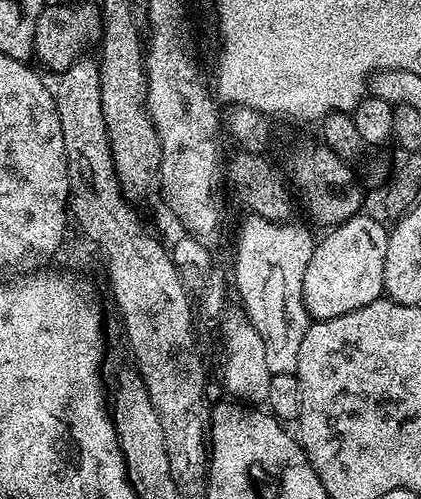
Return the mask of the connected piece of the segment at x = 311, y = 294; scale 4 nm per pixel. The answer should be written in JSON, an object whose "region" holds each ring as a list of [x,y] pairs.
{"region":[[[357,215],[343,224],[335,226],[324,238],[317,240],[312,246],[310,263],[306,267],[306,275],[302,281],[304,306],[308,309],[309,318],[317,321],[329,321],[335,317],[346,315],[350,311],[358,311],[358,307],[366,307],[370,303],[381,300],[385,296],[384,276],[386,275],[386,249],[388,247],[389,230],[384,229],[380,221],[372,217]]]}

